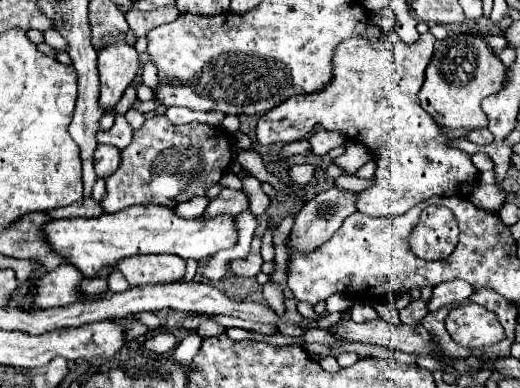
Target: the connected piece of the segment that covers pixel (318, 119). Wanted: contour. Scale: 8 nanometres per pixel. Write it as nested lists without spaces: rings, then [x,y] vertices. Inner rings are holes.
[[[388,31],[388,33],[384,33],[384,37],[382,37],[378,43],[368,43],[366,39],[346,39],[344,43],[338,45],[338,49],[336,49],[336,53],[334,53],[334,79],[332,79],[332,83],[330,83],[326,89],[322,89],[320,93],[290,97],[286,103],[282,103],[282,105],[274,107],[272,111],[264,113],[264,115],[260,117],[260,121],[258,121],[258,129],[256,129],[258,142],[266,146],[269,145],[269,143],[271,144],[274,142],[286,144],[298,141],[298,139],[306,139],[306,135],[312,131],[312,127],[314,127],[316,123],[322,123],[324,129],[328,129],[328,131],[344,131],[348,139],[354,139],[354,141],[366,145],[366,147],[370,149],[370,153],[372,153],[374,157],[378,157],[378,161],[376,161],[376,173],[374,173],[372,185],[370,185],[366,191],[358,193],[356,209],[358,209],[360,213],[364,213],[364,215],[370,215],[370,217],[402,215],[402,213],[408,211],[410,207],[414,207],[414,205],[418,205],[418,203],[422,203],[422,201],[426,201],[426,199],[430,199],[430,197],[434,197],[434,195],[440,195],[440,197],[442,197],[442,195],[446,195],[446,197],[452,197],[452,195],[454,195],[454,197],[468,197],[468,195],[472,193],[474,185],[478,183],[478,169],[472,165],[470,155],[468,155],[466,151],[460,151],[460,149],[452,149],[452,147],[448,147],[448,137],[444,137],[444,135],[440,133],[440,125],[434,123],[434,119],[432,119],[432,117],[420,107],[420,99],[418,99],[418,91],[420,91],[420,87],[422,87],[422,83],[424,83],[424,71],[426,71],[426,67],[428,67],[428,63],[430,63],[430,59],[432,59],[432,47],[434,47],[434,41],[436,41],[436,39],[434,39],[430,33],[426,33],[426,35],[420,37],[418,43],[414,43],[414,45],[406,45],[406,43],[400,39],[400,35],[398,35],[396,31]]]

